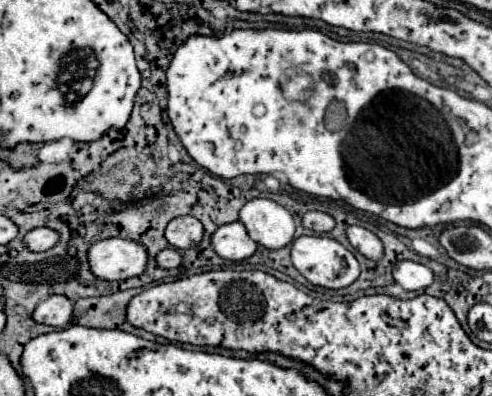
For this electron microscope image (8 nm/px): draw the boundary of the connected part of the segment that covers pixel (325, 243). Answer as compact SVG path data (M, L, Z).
M305 235L295 239L291 247L291 263L309 283L325 289L343 289L353 281L357 281L361 273L359 263L349 249L345 249L339 241L331 237L319 237L319 235Z

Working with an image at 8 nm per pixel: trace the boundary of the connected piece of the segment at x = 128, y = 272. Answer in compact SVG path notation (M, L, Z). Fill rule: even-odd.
M111 237L97 241L87 251L91 273L101 281L123 281L145 271L147 249L141 243Z

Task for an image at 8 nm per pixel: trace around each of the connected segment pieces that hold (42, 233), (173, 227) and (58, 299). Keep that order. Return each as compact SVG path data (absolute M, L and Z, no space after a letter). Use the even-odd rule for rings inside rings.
M39 227L39 229L31 229L29 233L25 233L23 237L23 245L33 251L33 253L43 253L47 249L51 249L57 243L57 231L49 229L49 227Z
M191 215L177 217L173 219L167 229L165 229L165 239L175 247L175 249L189 249L197 247L203 237L203 225Z
M51 295L35 307L33 321L45 323L51 327L63 327L65 323L69 323L71 313L73 313L73 303L67 297Z

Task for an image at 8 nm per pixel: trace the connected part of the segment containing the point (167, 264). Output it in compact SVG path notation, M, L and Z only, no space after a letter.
M163 249L157 255L157 265L161 269L175 269L175 267L181 265L181 255L175 249Z

